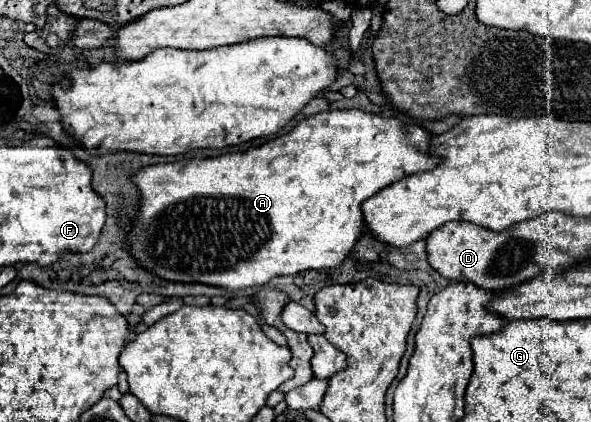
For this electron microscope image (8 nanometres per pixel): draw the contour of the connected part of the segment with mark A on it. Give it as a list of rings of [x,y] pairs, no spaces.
[[[338,109],[338,111],[316,113],[316,115],[300,121],[290,133],[274,137],[258,147],[250,147],[248,151],[236,151],[236,153],[226,153],[226,155],[218,155],[218,157],[194,157],[194,159],[186,159],[186,161],[144,167],[134,175],[134,183],[142,193],[142,207],[140,207],[136,223],[132,225],[132,229],[128,233],[132,255],[138,259],[138,263],[144,269],[150,269],[152,273],[160,275],[162,279],[180,281],[180,283],[208,283],[208,285],[218,285],[218,287],[226,287],[226,289],[260,287],[276,275],[296,275],[296,273],[308,271],[308,269],[338,267],[352,253],[352,249],[356,247],[356,243],[366,227],[366,221],[362,217],[362,203],[366,199],[370,199],[372,195],[376,195],[380,189],[384,189],[384,187],[388,187],[408,175],[430,171],[440,163],[440,159],[430,153],[430,139],[432,139],[432,133],[426,127],[400,121],[398,117],[374,115],[374,113],[366,113],[360,109]]]

